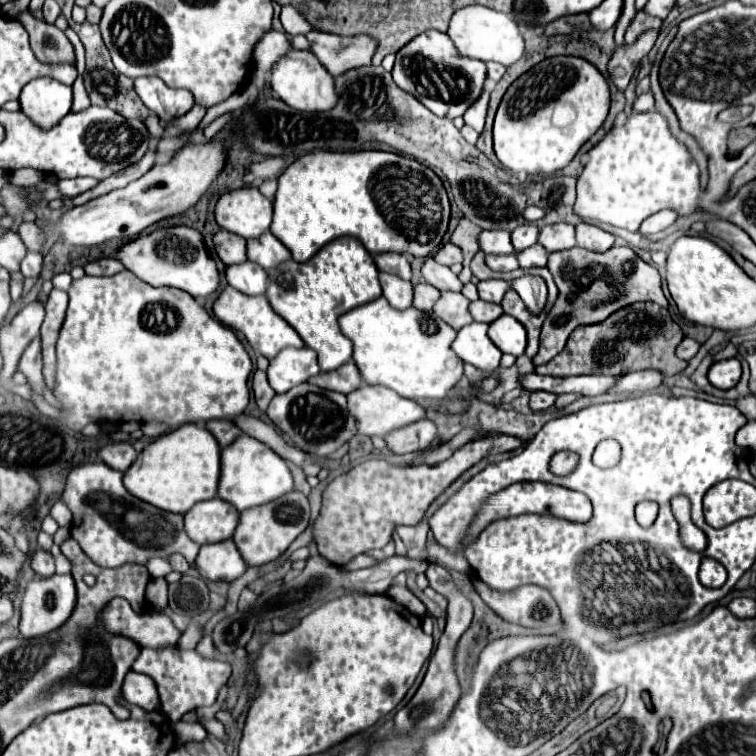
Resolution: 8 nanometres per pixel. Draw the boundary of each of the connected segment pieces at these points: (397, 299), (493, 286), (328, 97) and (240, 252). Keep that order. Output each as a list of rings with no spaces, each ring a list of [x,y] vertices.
[[[379,273],[379,281],[383,287],[383,297],[391,303],[395,309],[407,309],[413,301],[413,285],[409,281],[403,281],[401,277]]]
[[[489,279],[489,281],[479,281],[477,289],[479,289],[479,299],[489,301],[489,303],[501,303],[501,299],[507,291],[507,283],[497,281],[497,279]]]
[[[289,49],[289,53],[283,59],[279,59],[279,63],[271,71],[271,87],[289,107],[299,111],[309,111],[309,113],[329,111],[337,105],[339,99],[335,91],[335,79],[311,51]]]
[[[219,229],[213,235],[213,245],[215,245],[215,253],[217,257],[225,263],[225,265],[233,265],[233,263],[243,263],[247,259],[245,255],[245,239]]]

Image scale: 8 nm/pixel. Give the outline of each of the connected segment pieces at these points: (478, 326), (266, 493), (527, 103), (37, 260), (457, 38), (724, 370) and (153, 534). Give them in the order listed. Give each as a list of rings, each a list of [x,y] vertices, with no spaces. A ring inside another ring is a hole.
[[[471,323],[457,333],[453,341],[453,351],[465,361],[481,371],[493,373],[499,367],[501,351],[487,337],[487,323]]]
[[[245,435],[237,437],[227,449],[221,451],[221,477],[217,497],[229,501],[237,507],[237,511],[245,511],[249,507],[257,507],[269,503],[293,489],[293,477],[287,463],[273,453],[265,443],[255,441],[253,437]]]
[[[571,55],[543,59],[507,89],[493,125],[495,155],[513,173],[553,175],[569,165],[581,145],[603,125],[609,105],[609,83],[595,65]]]
[[[27,251],[25,259],[21,261],[21,273],[23,273],[25,277],[39,277],[39,273],[41,273],[41,265],[43,265],[43,257],[41,257],[41,253]]]
[[[467,5],[465,9],[457,9],[451,17],[447,35],[451,37],[451,41],[455,43],[455,49],[461,55],[479,59],[485,63],[495,61],[505,67],[521,59],[523,49],[525,49],[525,41],[519,35],[519,25],[515,23],[515,19],[509,13],[501,13],[501,11],[483,7],[483,5]]]
[[[735,357],[717,361],[709,369],[709,381],[717,389],[731,389],[739,383],[739,379],[741,379],[741,363]]]
[[[103,461],[85,463],[67,475],[61,501],[71,509],[71,537],[81,545],[87,557],[99,567],[119,567],[125,563],[145,565],[151,557],[167,559],[171,553],[195,561],[199,543],[187,537],[183,529],[183,515],[161,511],[137,497],[133,497],[121,481],[123,473],[107,467]]]

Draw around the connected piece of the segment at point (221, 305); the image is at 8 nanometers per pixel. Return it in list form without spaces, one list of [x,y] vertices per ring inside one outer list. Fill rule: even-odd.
[[[225,287],[219,293],[217,301],[213,303],[213,313],[227,327],[231,327],[235,331],[241,331],[245,335],[245,339],[249,341],[249,345],[257,353],[265,355],[267,359],[273,359],[285,347],[303,347],[305,345],[301,341],[301,337],[297,335],[297,331],[271,309],[271,305],[269,305],[269,301],[267,301],[265,295],[251,297],[251,295],[245,295],[241,291],[233,289],[233,287]]]

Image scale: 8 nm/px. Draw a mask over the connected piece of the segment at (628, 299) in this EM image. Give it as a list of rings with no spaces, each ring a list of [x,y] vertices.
[[[575,245],[567,251],[549,253],[547,269],[557,283],[559,295],[553,309],[545,317],[541,329],[541,345],[537,355],[533,357],[535,365],[543,365],[551,361],[559,351],[563,351],[567,337],[579,325],[593,325],[605,321],[611,313],[635,301],[653,301],[661,307],[667,307],[667,299],[661,291],[659,271],[639,259],[631,247],[611,247],[603,253],[595,253]]]

